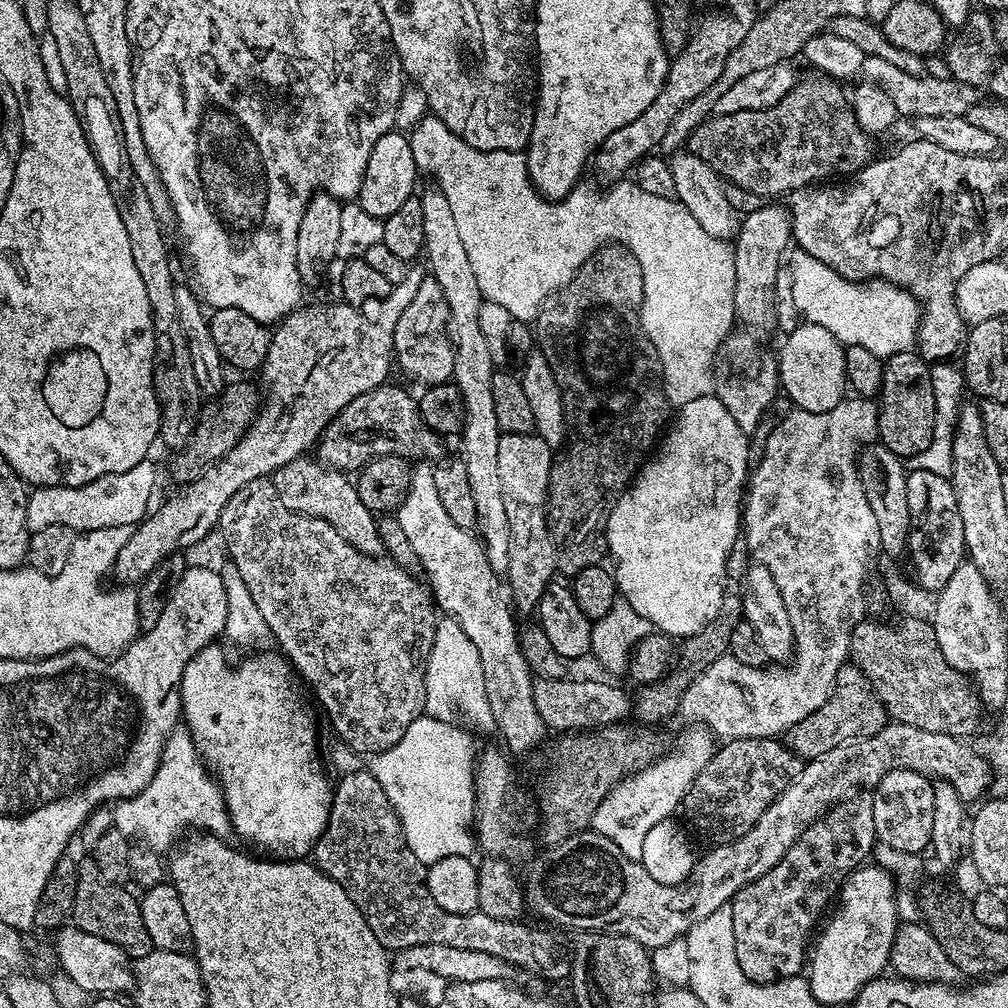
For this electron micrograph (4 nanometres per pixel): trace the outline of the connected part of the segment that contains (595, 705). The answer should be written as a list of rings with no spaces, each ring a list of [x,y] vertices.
[[[541,680],[534,683],[534,704],[542,714],[545,729],[557,728],[560,734],[580,734],[585,730],[599,730],[605,726],[616,726],[630,712],[630,696],[620,688],[608,684],[604,692],[592,692],[588,684],[568,684],[563,680]]]

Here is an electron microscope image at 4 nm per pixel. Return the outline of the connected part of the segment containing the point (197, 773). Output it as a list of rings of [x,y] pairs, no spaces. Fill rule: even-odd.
[[[177,726],[166,738],[158,770],[154,770],[154,776],[147,786],[137,796],[119,801],[112,810],[110,820],[123,836],[137,836],[145,840],[148,843],[145,845],[157,854],[167,853],[185,835],[184,828],[203,830],[221,838],[232,832],[228,808],[224,805],[224,793],[216,783],[216,777],[205,768],[196,752],[192,735],[184,726]]]

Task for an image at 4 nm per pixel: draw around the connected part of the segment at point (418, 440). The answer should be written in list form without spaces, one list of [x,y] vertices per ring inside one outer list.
[[[385,382],[381,384],[380,387],[370,390],[368,393],[358,395],[358,398],[350,402],[348,406],[342,409],[339,416],[332,421],[331,427],[328,428],[326,432],[326,436],[327,438],[329,437],[328,445],[326,445],[324,448],[325,454],[328,455],[328,457],[326,457],[326,460],[327,463],[331,465],[331,467],[337,470],[349,470],[348,468],[352,468],[351,470],[359,469],[361,465],[365,463],[366,460],[366,455],[364,456],[364,452],[372,452],[368,454],[379,454],[382,456],[402,456],[405,458],[413,458],[412,456],[420,456],[416,458],[423,458],[425,461],[428,462],[439,461],[441,459],[441,457],[439,458],[439,456],[442,455],[444,452],[443,446],[440,445],[441,437],[437,435],[437,433],[433,432],[432,429],[424,423],[424,417],[420,414],[420,405],[418,403],[417,397],[415,395],[412,397],[411,394],[408,393],[407,390],[404,388],[395,388],[395,386],[392,385],[392,382]]]

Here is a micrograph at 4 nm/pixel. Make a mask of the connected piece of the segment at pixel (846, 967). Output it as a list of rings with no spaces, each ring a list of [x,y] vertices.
[[[875,864],[863,865],[852,872],[841,885],[836,902],[839,904],[821,934],[819,931],[808,962],[811,992],[816,1000],[826,1006],[851,1003],[869,981],[877,979],[883,973],[881,971],[887,969],[890,950],[900,924],[893,878],[889,872]]]

